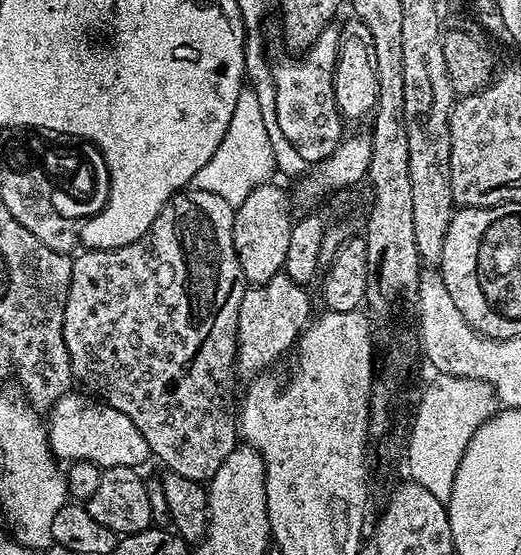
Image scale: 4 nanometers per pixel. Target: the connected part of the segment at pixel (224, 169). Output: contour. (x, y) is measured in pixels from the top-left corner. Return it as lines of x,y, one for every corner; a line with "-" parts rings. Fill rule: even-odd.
244,87
237,95
237,107
233,107
233,119
229,119
229,127
225,130
225,139
217,151
213,151
213,159
197,171
193,182
194,188
210,191
212,195
221,195
225,203
233,207
245,203
245,199
257,187
268,184
271,176
276,176
275,156
269,143
269,130
261,116
261,103
257,95
249,87

